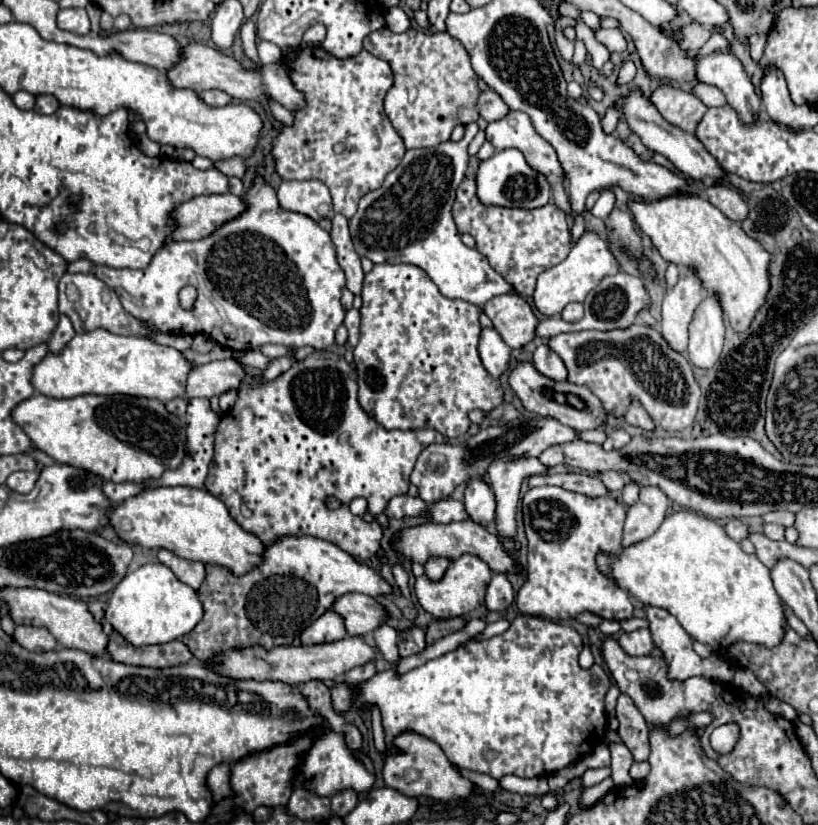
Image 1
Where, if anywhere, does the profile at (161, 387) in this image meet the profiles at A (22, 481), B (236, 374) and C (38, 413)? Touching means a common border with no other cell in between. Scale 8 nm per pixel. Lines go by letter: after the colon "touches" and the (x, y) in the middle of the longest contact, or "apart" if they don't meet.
A: apart
B: touches (185, 380)
C: touches (101, 395)

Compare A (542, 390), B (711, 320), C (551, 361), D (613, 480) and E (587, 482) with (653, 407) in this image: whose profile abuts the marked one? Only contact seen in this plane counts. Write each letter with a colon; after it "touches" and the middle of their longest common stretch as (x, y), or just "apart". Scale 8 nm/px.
A: touches (592, 393)
B: touches (689, 361)
C: touches (560, 359)
D: apart
E: apart

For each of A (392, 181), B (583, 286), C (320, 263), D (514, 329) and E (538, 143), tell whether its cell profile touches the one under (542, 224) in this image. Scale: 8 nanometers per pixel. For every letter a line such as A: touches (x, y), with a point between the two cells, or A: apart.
A: touches (494, 269)
B: touches (547, 269)
C: apart
D: touches (522, 297)
E: touches (560, 207)

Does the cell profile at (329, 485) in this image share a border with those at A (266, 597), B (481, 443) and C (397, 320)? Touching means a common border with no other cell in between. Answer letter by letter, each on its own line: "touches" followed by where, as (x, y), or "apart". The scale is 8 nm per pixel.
A: touches (322, 539)
B: touches (418, 456)
C: touches (378, 421)

